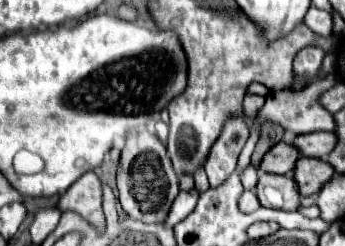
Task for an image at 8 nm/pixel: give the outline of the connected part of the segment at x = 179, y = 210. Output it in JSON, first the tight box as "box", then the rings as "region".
{"box":[164,187,200,227],"region":[[[196,187],[190,189],[190,191],[180,191],[180,195],[176,197],[176,201],[174,201],[174,205],[170,209],[170,215],[168,215],[164,225],[166,227],[174,227],[178,221],[182,221],[196,207],[198,197],[200,197],[200,193],[198,193]]]}

